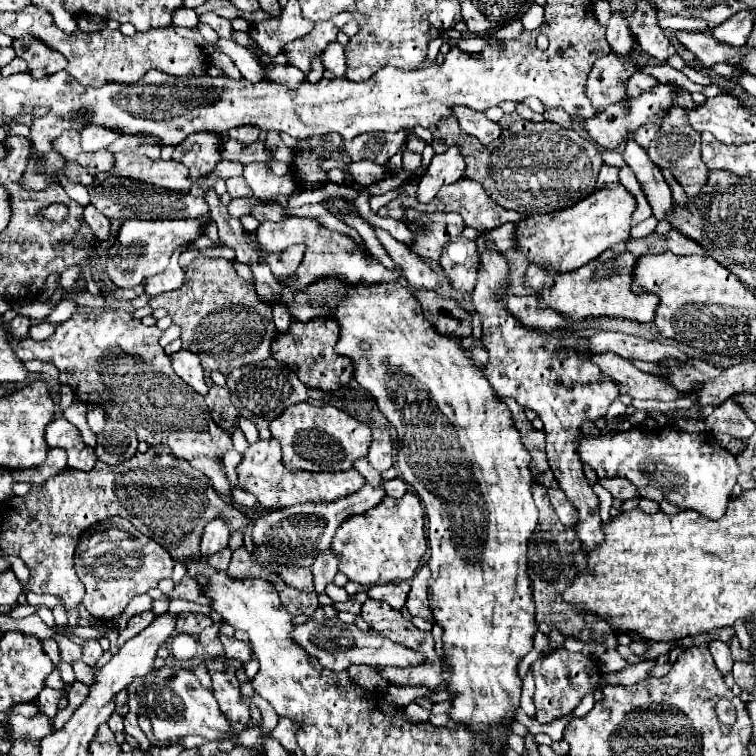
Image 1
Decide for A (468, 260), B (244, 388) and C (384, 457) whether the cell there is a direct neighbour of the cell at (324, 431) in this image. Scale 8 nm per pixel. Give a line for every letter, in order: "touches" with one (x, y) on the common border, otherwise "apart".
A: apart
B: touches (281, 413)
C: touches (371, 441)

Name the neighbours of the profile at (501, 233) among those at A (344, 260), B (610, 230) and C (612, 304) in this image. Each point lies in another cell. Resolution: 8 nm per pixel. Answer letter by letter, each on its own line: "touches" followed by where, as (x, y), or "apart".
A: apart
B: touches (513, 235)
C: apart

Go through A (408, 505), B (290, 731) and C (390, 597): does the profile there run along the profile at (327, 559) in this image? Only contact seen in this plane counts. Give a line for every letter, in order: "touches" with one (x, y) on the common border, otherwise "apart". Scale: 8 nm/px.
A: touches (336, 559)
B: apart
C: apart

